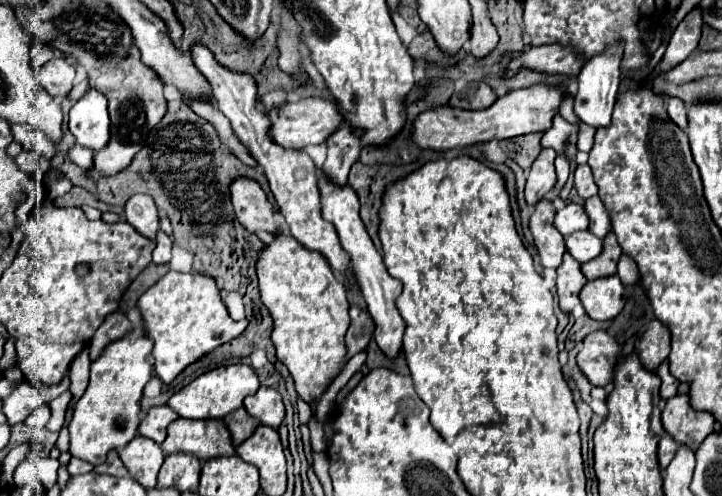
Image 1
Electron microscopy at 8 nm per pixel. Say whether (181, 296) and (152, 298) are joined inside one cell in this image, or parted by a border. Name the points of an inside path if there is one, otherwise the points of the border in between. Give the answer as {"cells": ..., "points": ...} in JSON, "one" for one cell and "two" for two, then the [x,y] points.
{"cells":"one","points":[[151,297]]}

